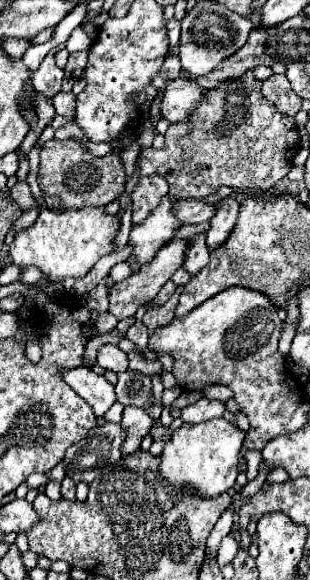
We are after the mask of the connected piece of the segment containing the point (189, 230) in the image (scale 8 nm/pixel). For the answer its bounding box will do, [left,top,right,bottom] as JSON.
[174,220,210,238]

